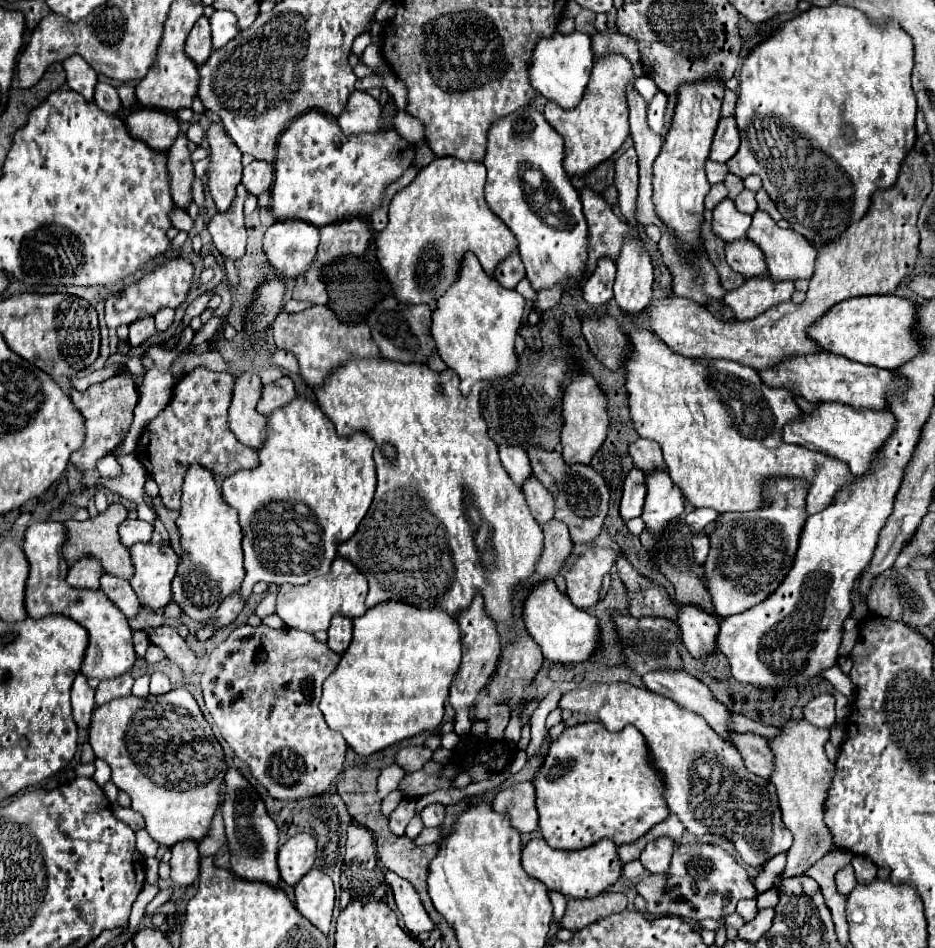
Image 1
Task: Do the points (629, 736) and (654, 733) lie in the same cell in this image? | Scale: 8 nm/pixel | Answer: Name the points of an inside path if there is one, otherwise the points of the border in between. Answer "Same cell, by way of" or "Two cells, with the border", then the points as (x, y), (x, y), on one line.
Two cells, with the border (587, 720), (599, 721), (611, 732), (621, 731), (628, 725), (635, 726), (645, 737), (649, 761), (652, 764), (652, 769), (658, 772), (663, 787)

